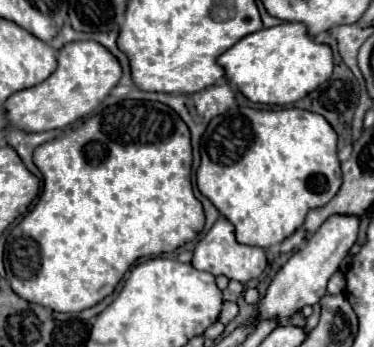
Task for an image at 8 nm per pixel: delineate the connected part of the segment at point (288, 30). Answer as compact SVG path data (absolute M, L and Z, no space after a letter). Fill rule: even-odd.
M281 23L245 35L219 57L219 65L223 65L227 77L249 101L263 105L289 105L309 95L331 77L333 51L329 45L313 41L303 23Z

